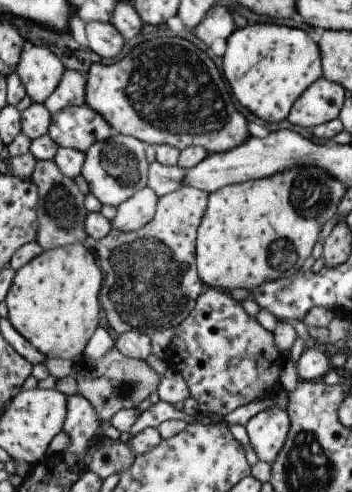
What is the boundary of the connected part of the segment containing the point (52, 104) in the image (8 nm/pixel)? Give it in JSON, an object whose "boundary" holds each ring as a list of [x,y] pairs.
{"boundary":[[[64,70],[56,90],[42,103],[50,114],[69,106],[82,106],[86,79],[79,72]]]}

